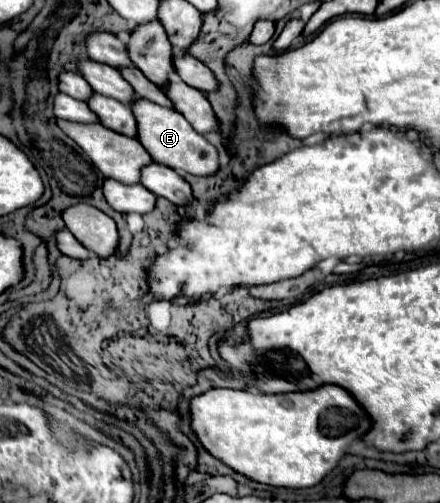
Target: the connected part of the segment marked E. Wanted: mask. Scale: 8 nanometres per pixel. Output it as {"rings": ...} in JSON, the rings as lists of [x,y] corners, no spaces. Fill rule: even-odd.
{"rings":[[[137,97],[137,103],[131,107],[133,115],[137,115],[137,141],[153,155],[155,163],[167,165],[171,169],[181,169],[191,175],[213,175],[219,167],[219,157],[217,149],[203,137],[199,135],[185,117],[181,117],[175,109],[171,107],[161,107],[157,103],[149,103],[145,99]]]}

